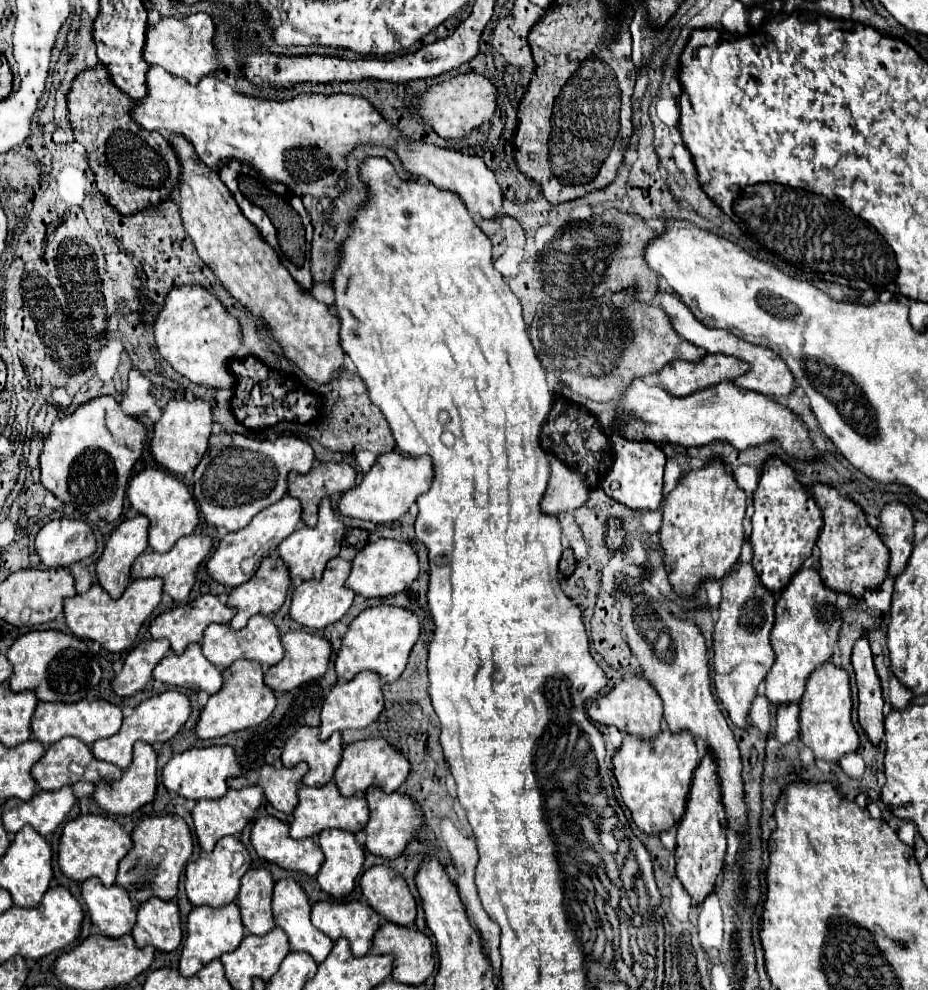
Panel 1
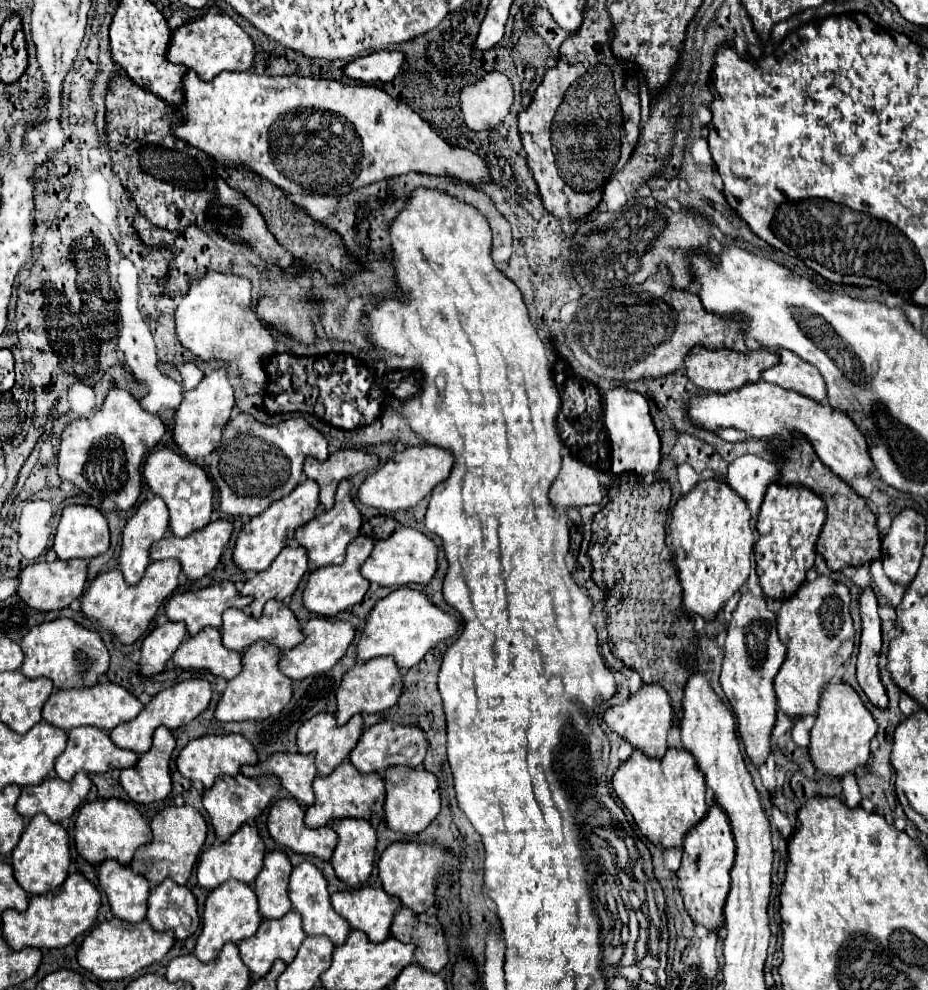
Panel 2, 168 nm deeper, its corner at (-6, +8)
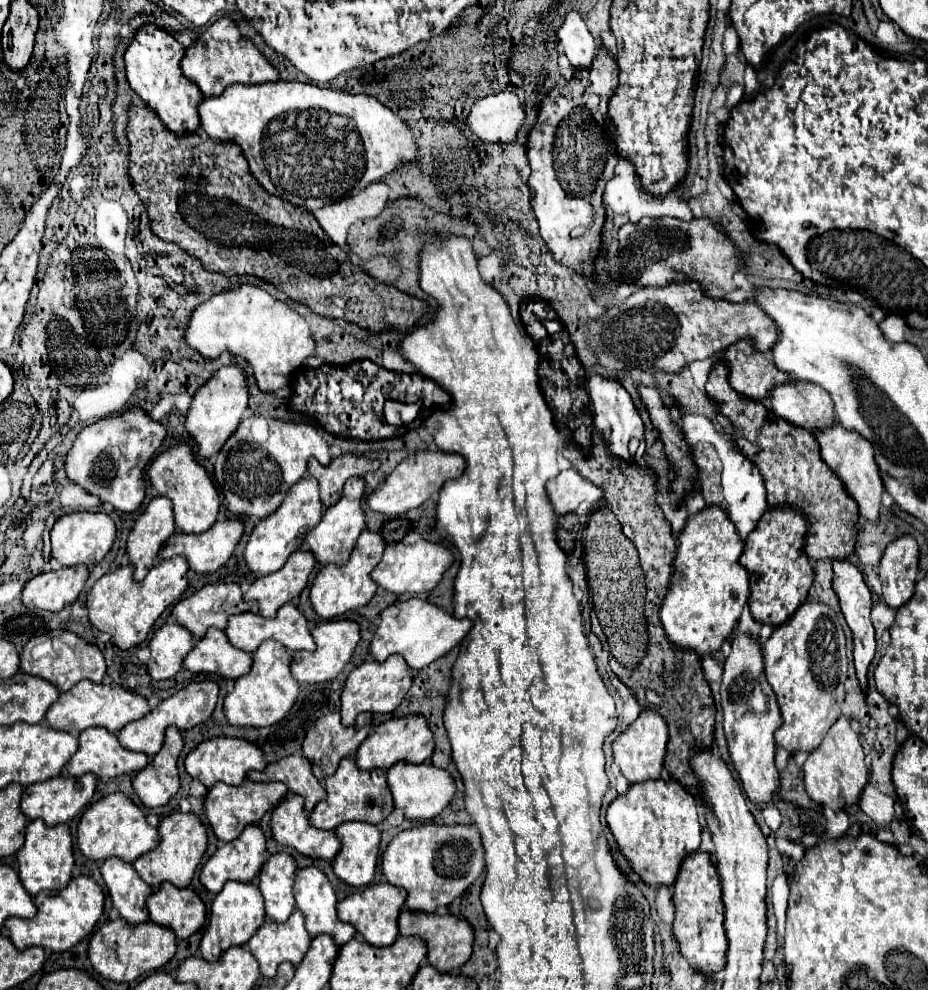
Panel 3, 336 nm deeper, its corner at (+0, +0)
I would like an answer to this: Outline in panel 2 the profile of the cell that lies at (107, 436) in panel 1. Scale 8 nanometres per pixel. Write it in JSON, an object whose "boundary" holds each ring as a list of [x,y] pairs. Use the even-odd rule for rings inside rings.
{"boundary":[[[111,388],[101,408],[91,418],[71,420],[59,446],[57,474],[81,488],[89,500],[99,504],[103,498],[113,498],[119,510],[129,510],[141,492],[141,462],[161,440],[165,432],[159,416],[143,410],[139,402],[123,388]]]}

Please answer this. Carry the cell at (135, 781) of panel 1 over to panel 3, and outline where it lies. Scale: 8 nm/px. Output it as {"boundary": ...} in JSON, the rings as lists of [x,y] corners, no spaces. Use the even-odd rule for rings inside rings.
{"boundary":[[[167,728],[167,738],[159,754],[133,778],[133,788],[141,798],[143,806],[155,808],[165,806],[181,788],[177,760],[183,750],[183,736],[179,728]]]}

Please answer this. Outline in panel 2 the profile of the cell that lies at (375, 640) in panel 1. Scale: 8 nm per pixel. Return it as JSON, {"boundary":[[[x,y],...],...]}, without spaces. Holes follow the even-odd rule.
{"boundary":[[[397,588],[389,596],[381,598],[369,612],[363,634],[357,642],[357,658],[367,662],[377,656],[393,656],[401,670],[407,670],[427,654],[439,640],[449,638],[457,632],[457,620],[447,612],[439,610],[429,598],[411,588]]]}

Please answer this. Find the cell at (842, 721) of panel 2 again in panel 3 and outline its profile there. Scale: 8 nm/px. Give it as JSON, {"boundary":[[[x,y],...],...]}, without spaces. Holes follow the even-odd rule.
{"boundary":[[[841,716],[831,726],[827,736],[823,738],[823,744],[819,744],[819,748],[807,756],[803,776],[809,798],[819,806],[829,806],[831,810],[837,812],[855,806],[859,802],[861,792],[869,782],[869,772],[865,766],[865,752],[859,742],[859,732],[853,726],[853,720]]]}

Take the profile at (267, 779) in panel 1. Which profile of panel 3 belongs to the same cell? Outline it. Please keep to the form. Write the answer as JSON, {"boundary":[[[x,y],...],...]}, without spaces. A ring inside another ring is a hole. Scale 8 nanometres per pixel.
{"boundary":[[[293,754],[269,764],[265,770],[265,778],[279,780],[287,784],[291,792],[303,796],[307,812],[311,812],[315,804],[327,796],[325,786],[313,776],[312,764],[303,754]]]}

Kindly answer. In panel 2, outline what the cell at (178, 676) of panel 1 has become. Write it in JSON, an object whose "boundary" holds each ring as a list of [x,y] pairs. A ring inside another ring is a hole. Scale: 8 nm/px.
{"boundary":[[[205,628],[197,636],[183,640],[173,654],[173,664],[181,670],[207,670],[213,676],[231,680],[241,670],[241,654],[229,652],[221,644],[221,632],[215,628]]]}

